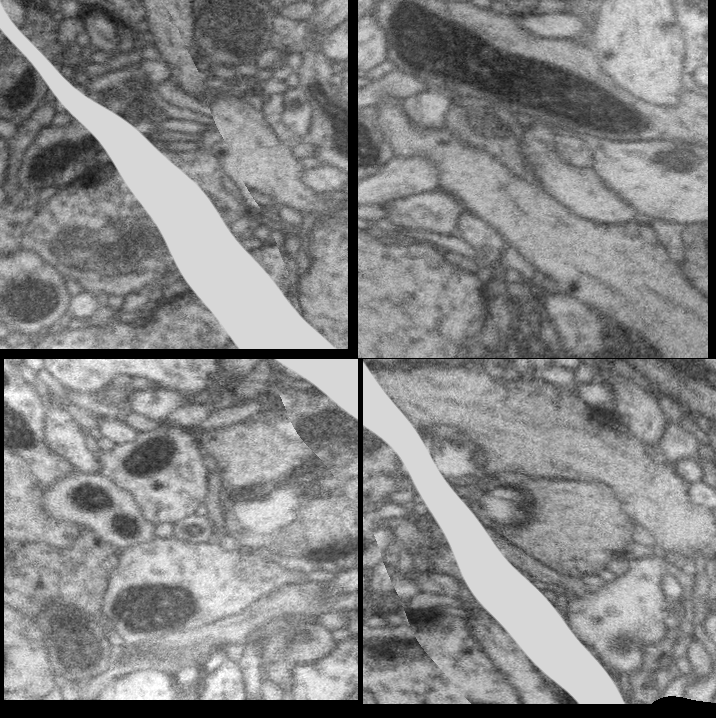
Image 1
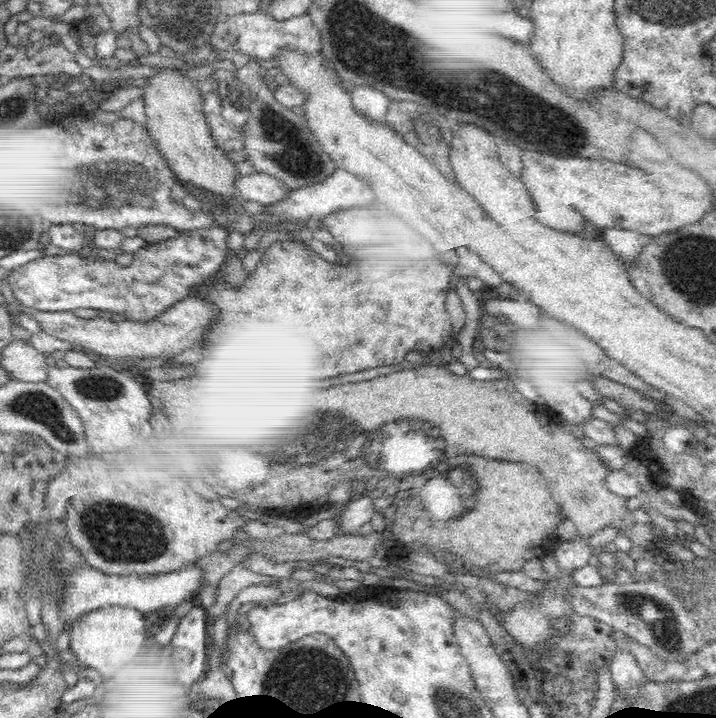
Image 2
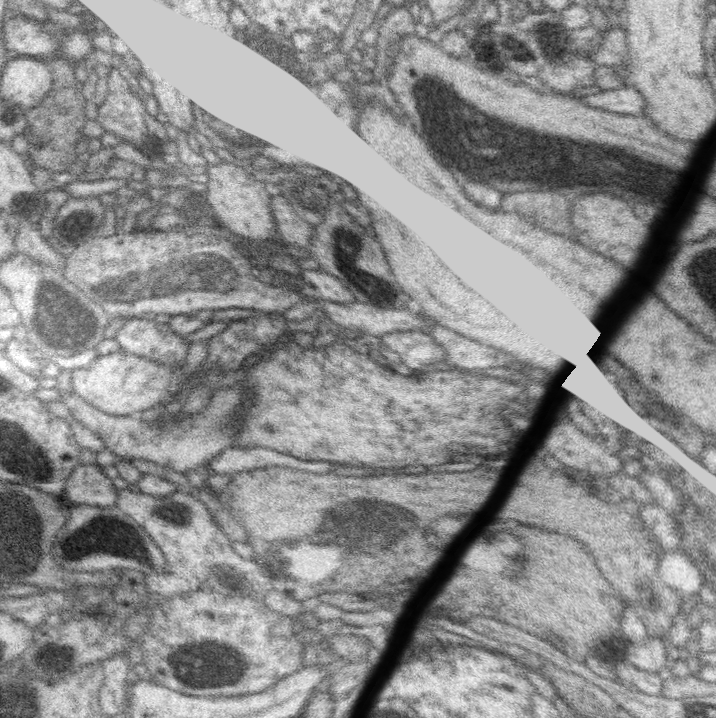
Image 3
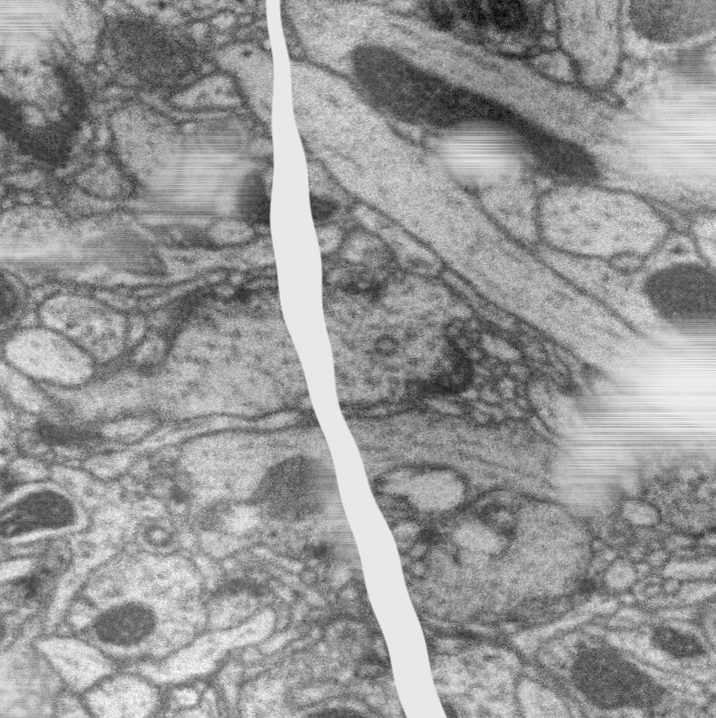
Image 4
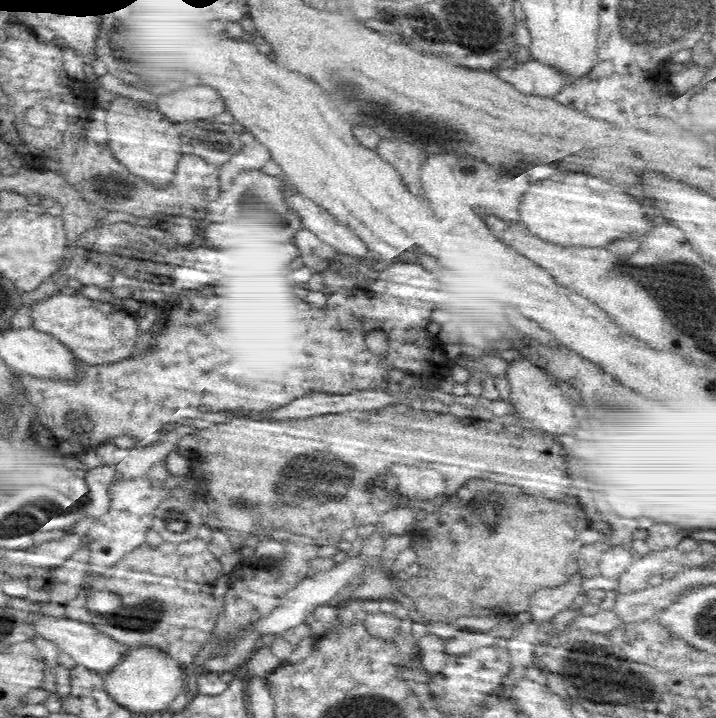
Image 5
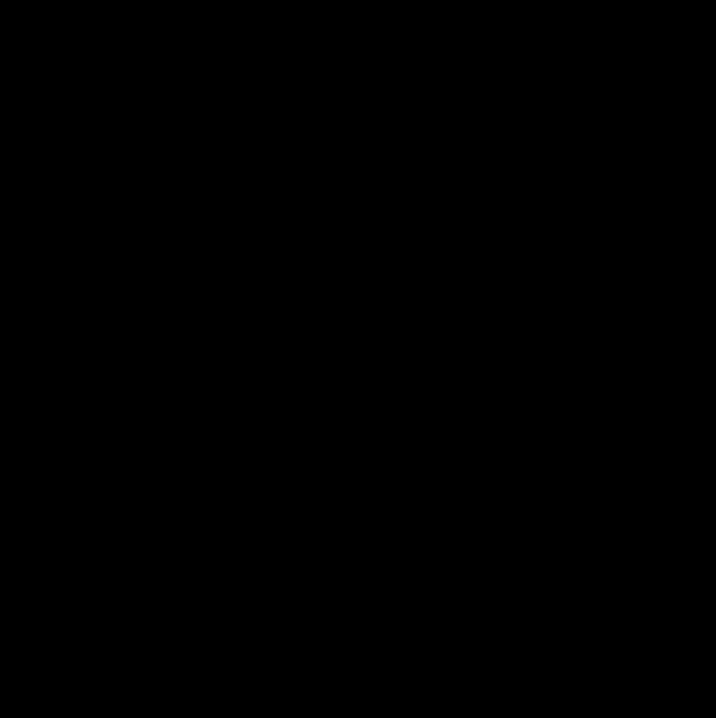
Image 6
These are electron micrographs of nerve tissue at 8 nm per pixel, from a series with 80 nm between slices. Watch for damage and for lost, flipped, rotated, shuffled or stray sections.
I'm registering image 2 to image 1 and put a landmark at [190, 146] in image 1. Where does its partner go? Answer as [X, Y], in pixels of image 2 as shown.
[124, 110]

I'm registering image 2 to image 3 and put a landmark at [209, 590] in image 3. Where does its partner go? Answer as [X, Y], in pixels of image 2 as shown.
[110, 463]

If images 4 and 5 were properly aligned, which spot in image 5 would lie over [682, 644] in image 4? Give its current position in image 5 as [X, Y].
[675, 639]

